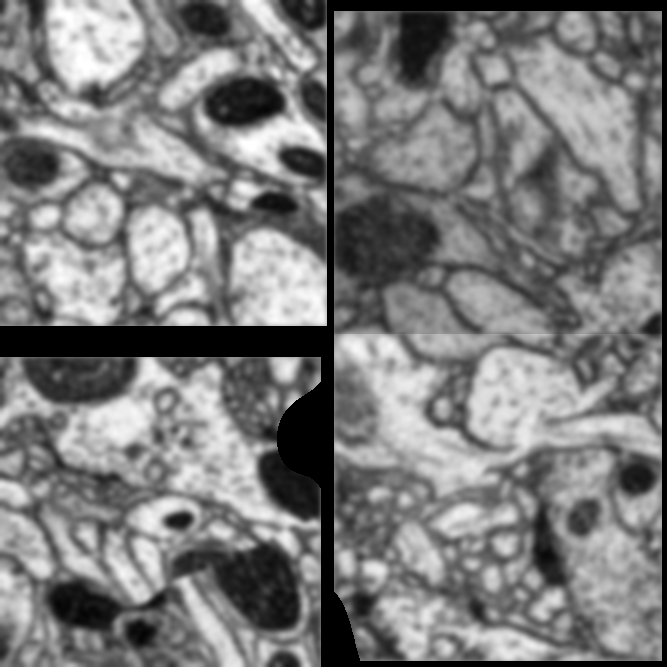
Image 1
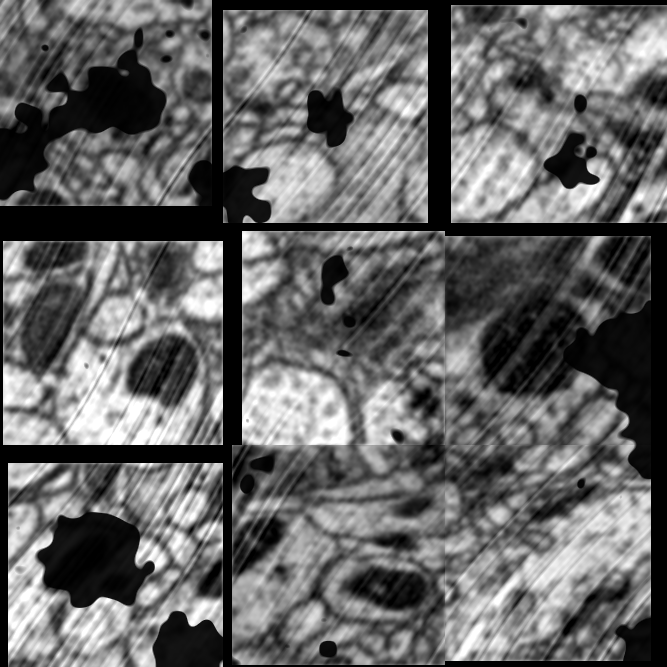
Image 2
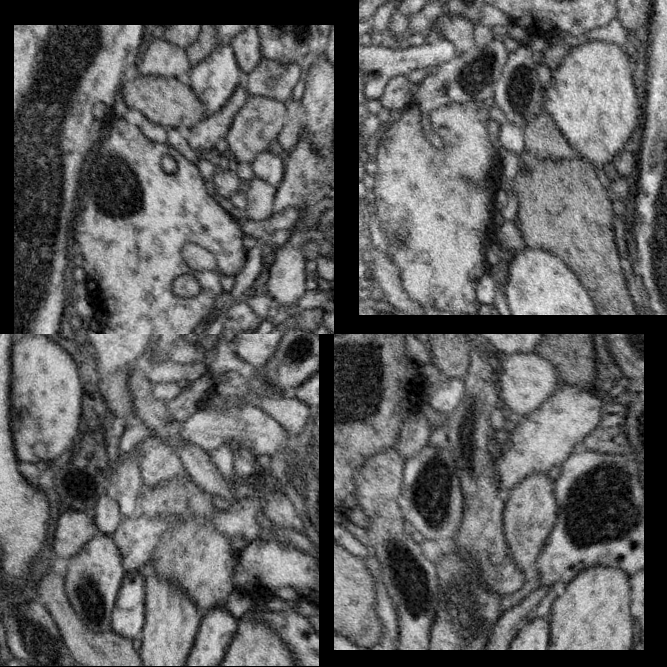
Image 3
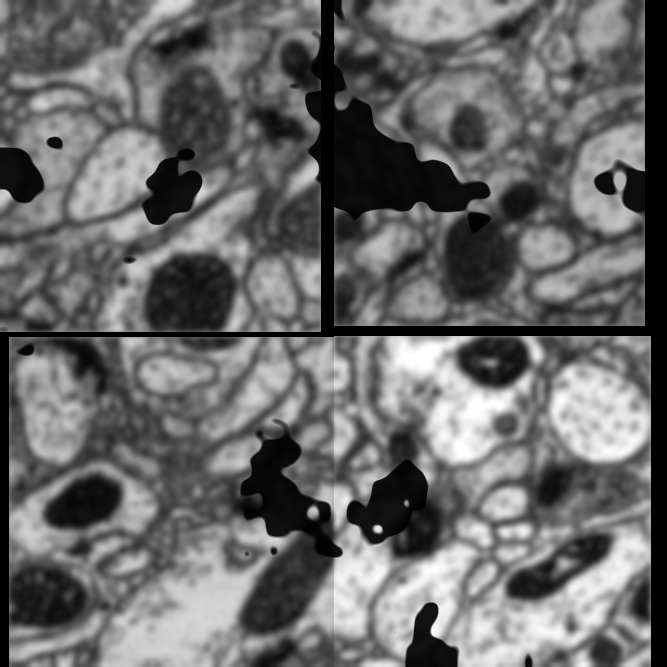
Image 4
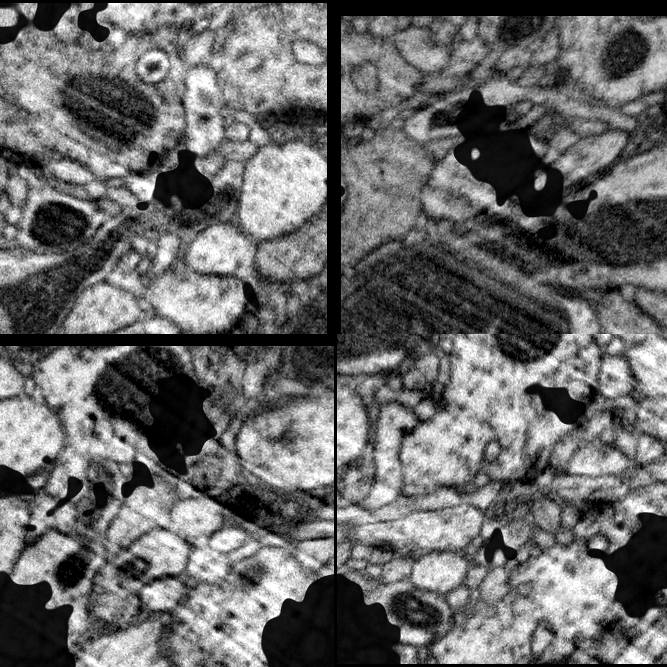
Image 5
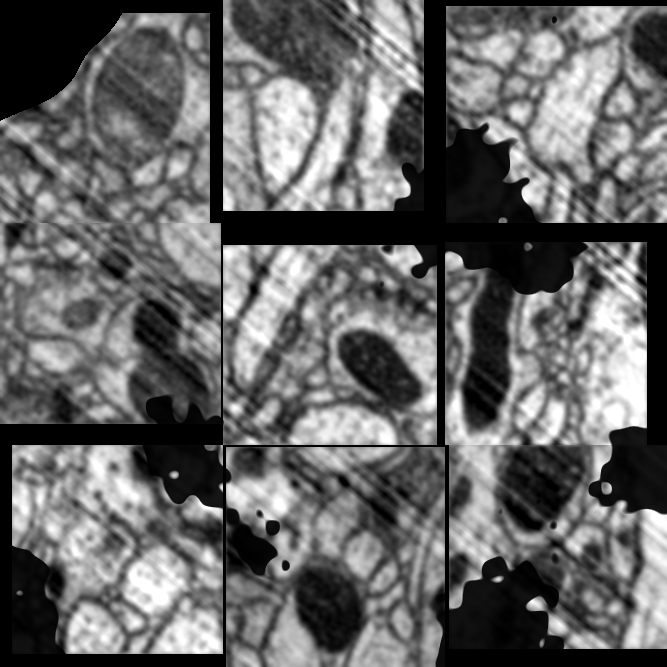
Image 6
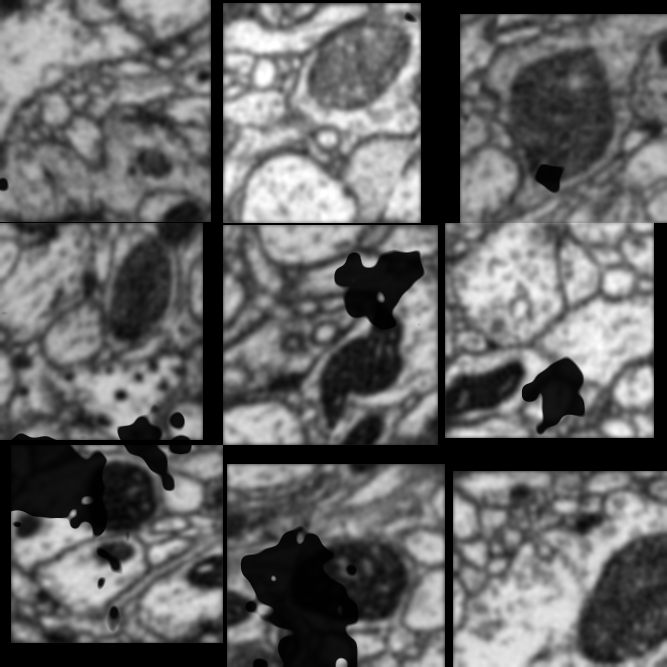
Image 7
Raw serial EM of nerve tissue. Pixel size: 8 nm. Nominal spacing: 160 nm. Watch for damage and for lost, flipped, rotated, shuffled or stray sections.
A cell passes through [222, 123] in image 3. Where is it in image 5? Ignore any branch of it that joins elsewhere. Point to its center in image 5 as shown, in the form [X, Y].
[616, 379]

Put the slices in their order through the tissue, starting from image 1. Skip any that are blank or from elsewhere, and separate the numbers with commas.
1, 7, 6, 4, 2, 5, 3

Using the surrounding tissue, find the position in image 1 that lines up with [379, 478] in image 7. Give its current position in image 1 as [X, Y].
[106, 597]

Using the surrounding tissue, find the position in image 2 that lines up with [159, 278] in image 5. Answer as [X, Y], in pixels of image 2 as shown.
[159, 281]

